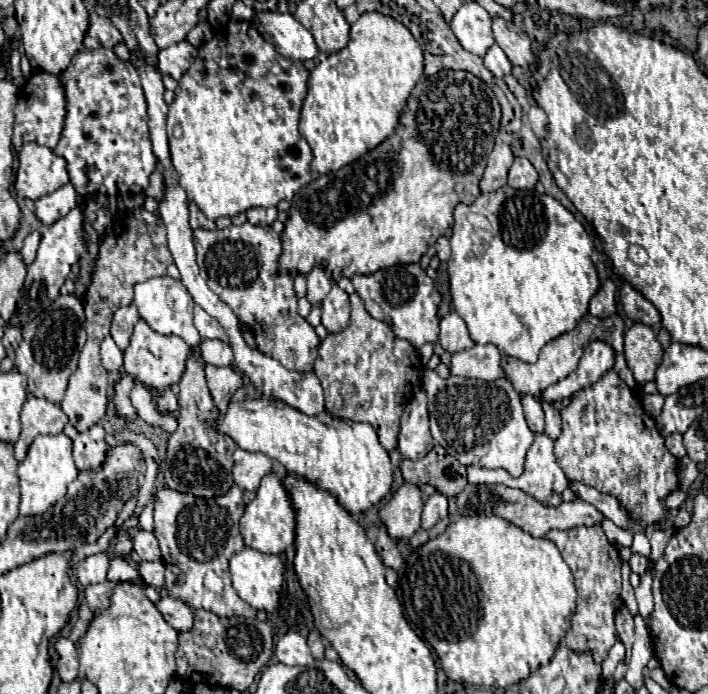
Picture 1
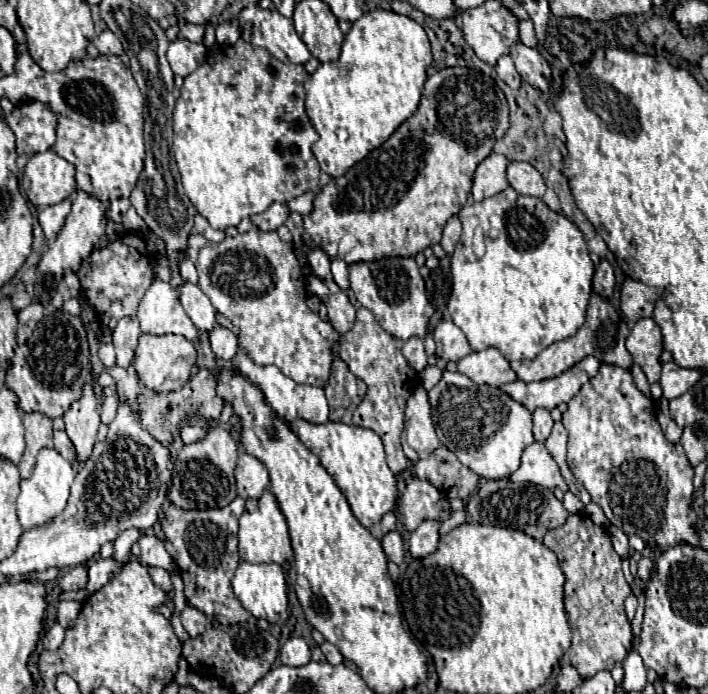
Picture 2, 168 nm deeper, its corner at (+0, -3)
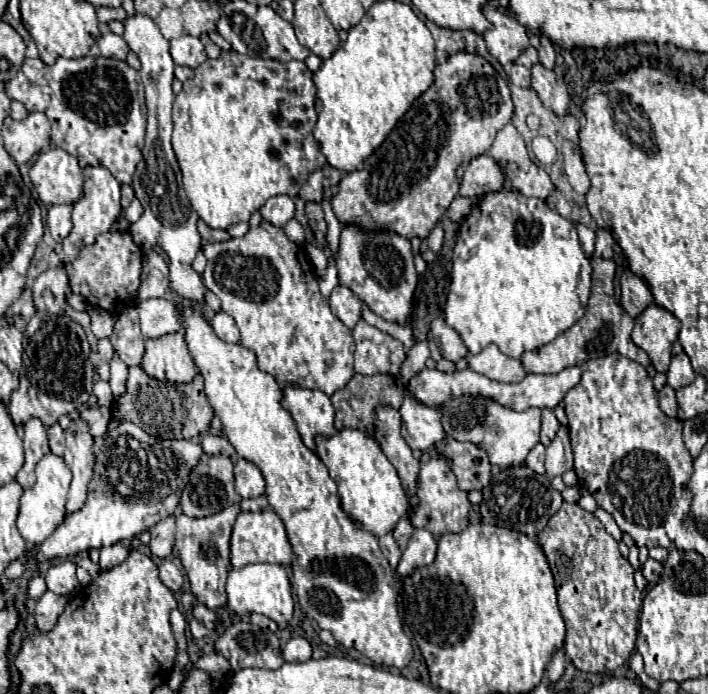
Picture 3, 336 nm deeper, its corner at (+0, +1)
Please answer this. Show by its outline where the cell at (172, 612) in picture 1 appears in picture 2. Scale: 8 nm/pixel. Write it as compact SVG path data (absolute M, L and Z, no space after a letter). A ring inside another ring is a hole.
M186 606L180 614L180 620L190 636L200 636L208 626L208 618L194 606Z

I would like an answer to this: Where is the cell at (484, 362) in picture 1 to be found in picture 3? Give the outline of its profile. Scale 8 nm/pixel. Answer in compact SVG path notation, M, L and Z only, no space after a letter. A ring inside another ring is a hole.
M486 346L480 354L468 354L466 362L470 370L496 382L520 382L526 376L520 360L508 358L498 350L498 346Z

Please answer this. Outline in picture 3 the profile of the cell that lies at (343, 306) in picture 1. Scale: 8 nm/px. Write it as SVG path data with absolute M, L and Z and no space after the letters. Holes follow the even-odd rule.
M338 284L330 294L330 308L348 328L354 328L360 320L360 300L352 294L350 288L342 284Z

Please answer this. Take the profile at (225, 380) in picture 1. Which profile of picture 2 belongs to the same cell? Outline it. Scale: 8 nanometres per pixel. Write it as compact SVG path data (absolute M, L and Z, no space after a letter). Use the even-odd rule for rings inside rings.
M200 368L190 382L174 392L168 394L160 394L160 392L152 392L152 394L140 394L138 396L138 414L140 414L140 422L142 426L162 444L174 442L174 436L180 432L180 422L188 420L190 416L200 416L204 420L218 420L220 412L224 408L224 402L216 396L216 378L210 370Z

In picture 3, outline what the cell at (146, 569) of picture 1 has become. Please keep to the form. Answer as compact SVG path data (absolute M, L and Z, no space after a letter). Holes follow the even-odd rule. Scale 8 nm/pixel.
M166 558L166 560L158 566L158 570L160 570L160 580L164 582L164 586L166 586L166 588L170 588L172 592L182 590L184 576L182 576L182 572L174 566L174 562L172 562L170 558Z

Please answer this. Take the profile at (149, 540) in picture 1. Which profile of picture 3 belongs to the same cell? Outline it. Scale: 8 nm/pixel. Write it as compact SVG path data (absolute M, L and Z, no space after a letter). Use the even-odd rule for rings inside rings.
M168 516L164 520L160 520L156 526L150 528L150 552L154 558L164 560L172 554L172 546L174 546L174 516Z

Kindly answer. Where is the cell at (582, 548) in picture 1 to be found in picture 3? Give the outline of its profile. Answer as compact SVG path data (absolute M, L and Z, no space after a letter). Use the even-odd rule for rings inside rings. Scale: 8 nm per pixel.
M566 502L538 534L538 542L556 580L558 606L566 622L564 652L570 662L578 670L592 674L626 666L634 652L642 594L634 586L630 562L620 556L618 542L594 514Z

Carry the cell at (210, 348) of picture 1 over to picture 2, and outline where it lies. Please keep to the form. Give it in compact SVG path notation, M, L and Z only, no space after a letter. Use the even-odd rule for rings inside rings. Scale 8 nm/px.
M216 326L210 332L210 344L212 344L212 350L218 358L232 360L238 350L238 336L224 326Z

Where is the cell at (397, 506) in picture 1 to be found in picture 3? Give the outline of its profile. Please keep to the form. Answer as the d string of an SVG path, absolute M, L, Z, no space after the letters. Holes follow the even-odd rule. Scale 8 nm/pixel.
M432 458L428 464L420 468L418 488L416 488L418 506L410 514L410 522L414 528L428 528L434 536L442 536L448 532L460 532L468 526L468 510L470 502L466 492L456 486L456 478L448 468L448 462L442 458Z

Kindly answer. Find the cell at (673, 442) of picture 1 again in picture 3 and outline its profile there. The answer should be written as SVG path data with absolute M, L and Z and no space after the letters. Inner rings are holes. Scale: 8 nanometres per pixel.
M662 388L660 392L660 410L670 416L670 418L676 418L676 396L674 396L674 390L672 388Z

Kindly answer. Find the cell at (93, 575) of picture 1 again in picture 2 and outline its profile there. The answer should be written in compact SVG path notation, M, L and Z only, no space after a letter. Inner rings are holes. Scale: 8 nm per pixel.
M74 566L74 568L68 568L62 572L62 576L58 578L58 584L60 584L62 592L80 590L86 586L86 578L88 578L86 566Z

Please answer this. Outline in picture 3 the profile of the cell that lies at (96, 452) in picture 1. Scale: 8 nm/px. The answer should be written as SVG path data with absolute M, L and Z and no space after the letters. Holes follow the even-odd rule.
M58 422L48 428L48 440L50 440L50 450L52 450L54 454L62 456L64 450L66 450L66 446L64 446L64 430L60 428Z

